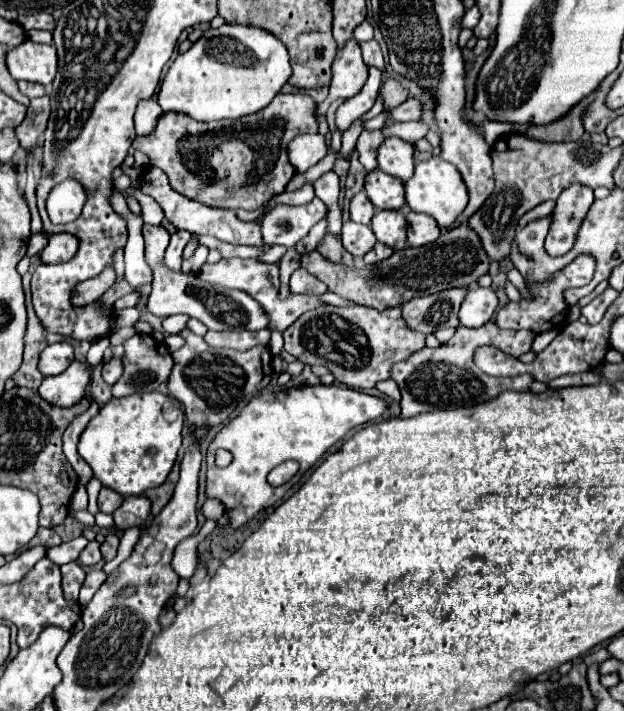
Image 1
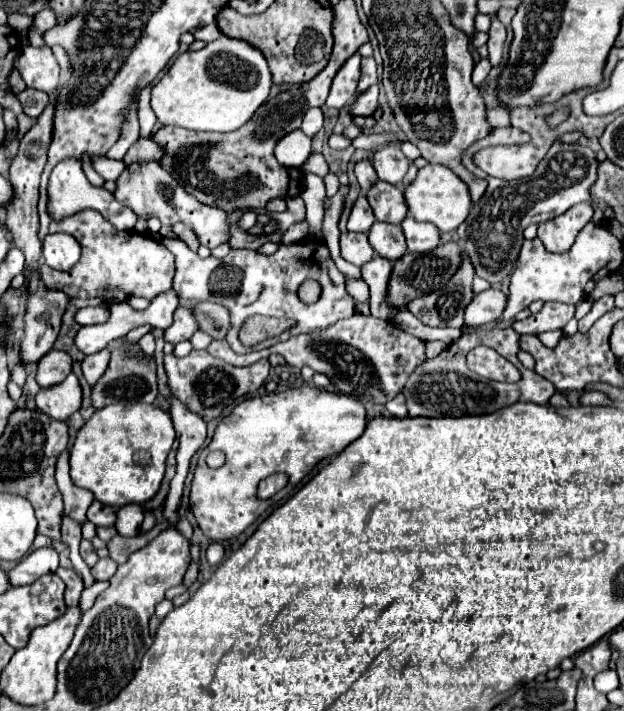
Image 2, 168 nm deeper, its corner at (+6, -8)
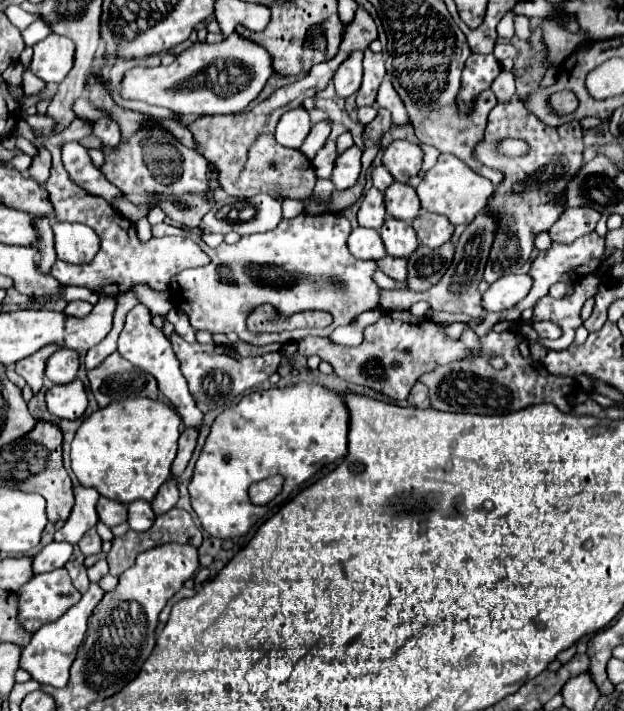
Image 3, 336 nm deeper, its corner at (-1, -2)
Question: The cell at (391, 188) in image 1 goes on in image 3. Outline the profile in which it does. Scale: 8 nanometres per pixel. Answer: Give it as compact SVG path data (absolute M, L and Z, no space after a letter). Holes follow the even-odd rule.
M393 182L385 190L385 206L387 206L387 214L397 220L413 222L419 214L417 192L409 184L401 184L401 182Z

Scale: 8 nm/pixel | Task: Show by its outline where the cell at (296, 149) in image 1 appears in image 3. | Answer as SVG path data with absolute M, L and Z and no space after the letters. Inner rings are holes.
M295 108L295 110L289 110L287 114L281 116L281 120L277 124L275 138L279 144L283 144L287 148L301 148L309 130L311 130L311 122L309 122L307 110Z

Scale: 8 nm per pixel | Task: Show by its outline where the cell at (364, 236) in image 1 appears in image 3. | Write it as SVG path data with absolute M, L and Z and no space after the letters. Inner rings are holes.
M361 226L349 236L349 252L359 260L379 260L387 254L379 232Z

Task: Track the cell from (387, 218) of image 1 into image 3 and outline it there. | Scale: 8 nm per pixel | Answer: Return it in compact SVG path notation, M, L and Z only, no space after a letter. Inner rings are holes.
M387 218L383 228L381 228L381 238L385 242L387 254L395 258L409 258L415 248L419 246L417 234L409 222L397 220L397 218Z

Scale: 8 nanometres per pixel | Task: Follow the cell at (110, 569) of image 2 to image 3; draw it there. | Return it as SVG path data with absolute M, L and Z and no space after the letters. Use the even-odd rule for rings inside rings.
M99 560L95 566L91 566L91 568L87 570L87 576L89 576L91 582L99 582L107 572L109 572L107 562L105 562L105 560Z

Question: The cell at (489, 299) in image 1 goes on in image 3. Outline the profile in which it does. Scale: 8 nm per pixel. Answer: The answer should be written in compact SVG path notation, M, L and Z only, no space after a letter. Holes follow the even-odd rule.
M507 274L489 286L489 290L483 294L483 306L487 312L513 308L519 300L523 300L529 294L529 290L531 290L529 274Z

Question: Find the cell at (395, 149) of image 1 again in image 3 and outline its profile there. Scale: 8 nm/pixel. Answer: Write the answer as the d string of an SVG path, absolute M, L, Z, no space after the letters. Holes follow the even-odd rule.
M393 140L383 154L383 166L399 182L409 182L409 178L417 176L421 164L423 150L419 144L413 144L409 140Z

